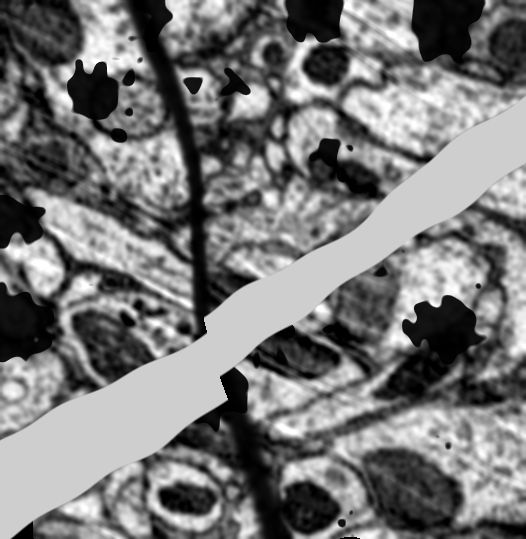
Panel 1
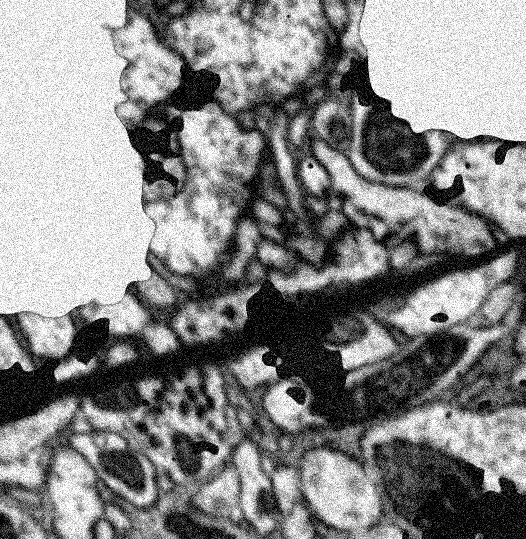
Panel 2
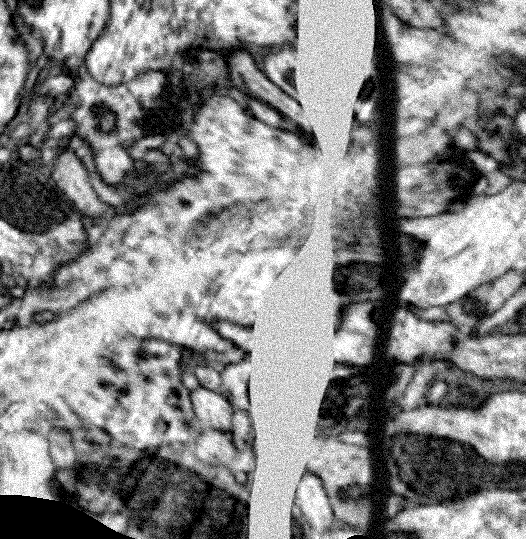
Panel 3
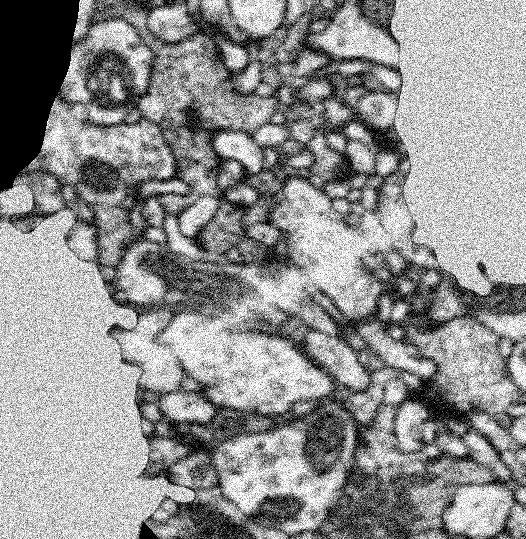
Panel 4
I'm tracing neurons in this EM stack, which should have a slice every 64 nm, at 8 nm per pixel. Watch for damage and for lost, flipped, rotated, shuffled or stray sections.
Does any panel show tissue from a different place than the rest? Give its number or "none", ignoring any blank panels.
4

